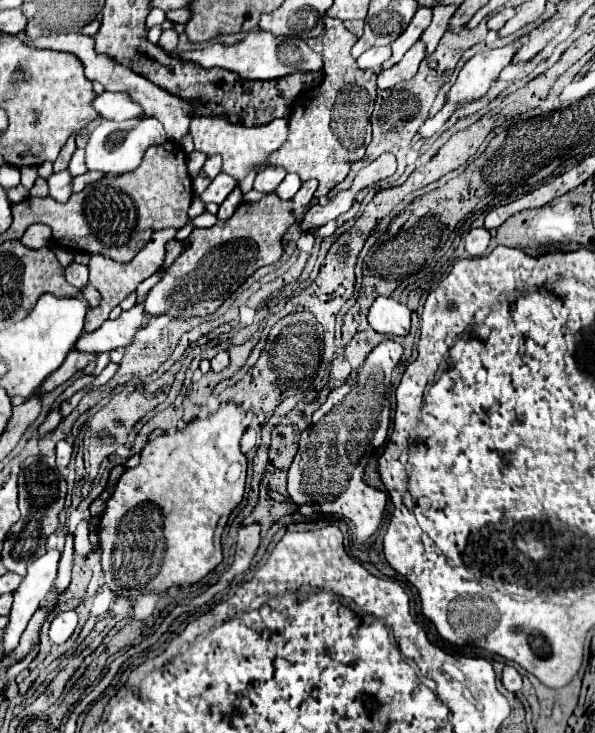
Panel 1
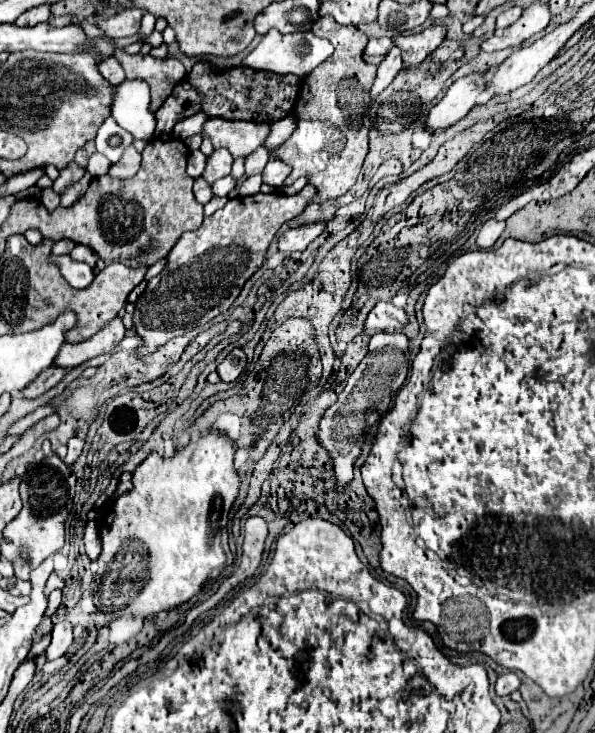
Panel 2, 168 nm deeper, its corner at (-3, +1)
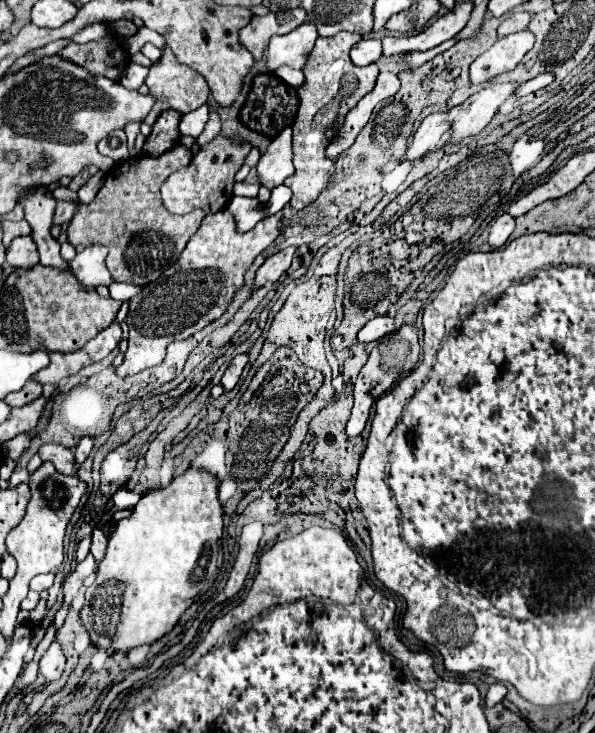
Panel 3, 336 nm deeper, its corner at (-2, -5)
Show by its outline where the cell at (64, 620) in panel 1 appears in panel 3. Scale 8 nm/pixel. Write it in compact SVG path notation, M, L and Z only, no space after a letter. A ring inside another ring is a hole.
M53 642L51 648L45 652L45 656L39 662L39 672L47 678L47 682L59 680L61 672L65 668L65 654L63 654L63 646L61 642Z

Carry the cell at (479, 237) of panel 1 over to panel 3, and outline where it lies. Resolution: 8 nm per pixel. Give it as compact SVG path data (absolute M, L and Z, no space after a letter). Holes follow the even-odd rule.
M509 214L499 216L499 218L495 220L491 232L489 232L489 238L487 238L489 246L491 246L491 248L501 248L501 246L505 246L507 238L511 236L513 230L515 230L515 220L513 220Z

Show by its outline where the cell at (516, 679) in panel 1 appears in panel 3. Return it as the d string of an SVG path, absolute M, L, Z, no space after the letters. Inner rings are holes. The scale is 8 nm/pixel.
M501 682L491 684L491 688L489 688L489 692L487 692L487 698L485 698L485 706L491 708L491 706L499 704L505 696L507 696L507 688L505 688Z

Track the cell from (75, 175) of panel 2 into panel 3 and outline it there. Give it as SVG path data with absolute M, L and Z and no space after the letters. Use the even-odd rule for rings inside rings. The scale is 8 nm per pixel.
M57 200L55 206L55 224L67 224L75 214L75 202L73 200Z

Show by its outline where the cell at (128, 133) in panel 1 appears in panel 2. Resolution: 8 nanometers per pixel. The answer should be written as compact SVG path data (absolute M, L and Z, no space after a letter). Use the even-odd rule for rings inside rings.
M108 118L100 128L96 136L96 148L100 154L104 154L112 164L116 164L124 152L126 146L130 146L132 136L124 128L116 124L114 118Z

